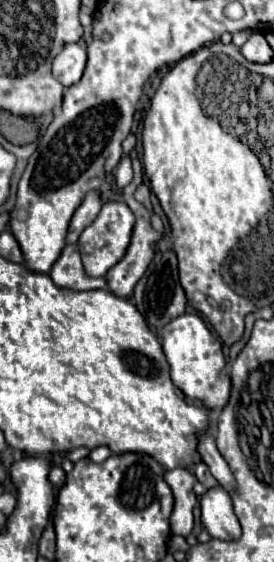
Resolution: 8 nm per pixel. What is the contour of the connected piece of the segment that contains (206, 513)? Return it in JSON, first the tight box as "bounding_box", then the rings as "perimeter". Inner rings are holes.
{"bounding_box":[201,486,241,540],"perimeter":[[[223,486],[209,488],[201,498],[201,522],[211,538],[237,540],[241,524],[233,512],[231,494]]]}

